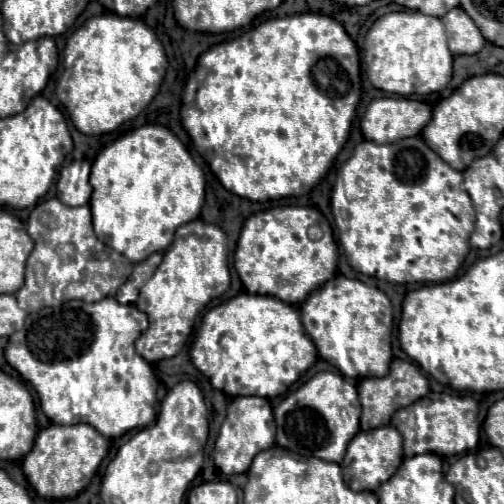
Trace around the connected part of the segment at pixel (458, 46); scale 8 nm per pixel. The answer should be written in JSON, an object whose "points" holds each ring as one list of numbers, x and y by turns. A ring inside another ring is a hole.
{"points":[[461,8,449,10,441,20,447,28,449,50,453,54,477,54,485,46,481,30]]}

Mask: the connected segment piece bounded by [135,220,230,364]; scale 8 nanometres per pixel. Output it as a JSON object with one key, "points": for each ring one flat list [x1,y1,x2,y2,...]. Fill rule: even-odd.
{"points":[[203,220,187,222,177,228,175,240,163,256,163,262,143,286,141,302,145,304,145,314,149,316,149,328,135,342,137,352,147,362,159,362,163,358,173,358,180,352,193,330,195,316,213,300,219,298,230,286,227,236,217,224,207,224]]}

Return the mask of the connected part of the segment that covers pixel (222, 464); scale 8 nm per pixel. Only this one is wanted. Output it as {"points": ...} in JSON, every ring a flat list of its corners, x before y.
{"points":[[237,396,227,408,225,422,215,442,213,460,223,474,241,474,249,470,253,458,259,452,269,450,273,444,275,444,275,422,269,400,257,396]]}

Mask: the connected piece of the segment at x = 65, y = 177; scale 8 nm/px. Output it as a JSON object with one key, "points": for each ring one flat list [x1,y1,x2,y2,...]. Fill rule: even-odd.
{"points":[[73,160,71,164,63,166,57,180,57,198,69,206,83,206,91,198,91,184,89,184,89,170,91,162,87,160]]}

